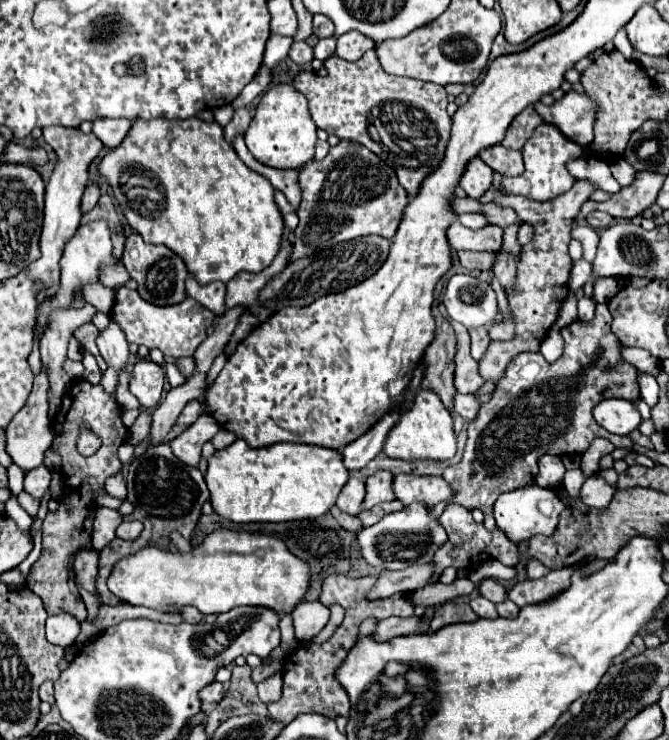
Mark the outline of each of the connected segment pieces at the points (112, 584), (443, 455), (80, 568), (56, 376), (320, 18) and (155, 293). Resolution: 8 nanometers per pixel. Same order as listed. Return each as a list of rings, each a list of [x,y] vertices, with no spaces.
[[[219,529],[209,533],[191,553],[145,547],[121,559],[107,585],[121,601],[157,611],[169,607],[179,611],[183,605],[195,605],[203,615],[219,615],[239,605],[263,605],[279,613],[291,613],[309,587],[309,569],[275,537]]]
[[[419,389],[413,405],[407,413],[401,415],[399,423],[389,431],[385,447],[385,455],[395,459],[451,459],[455,455],[455,433],[453,433],[453,417],[445,409],[443,401],[431,389]]]
[[[83,551],[75,559],[75,581],[79,587],[95,593],[95,577],[97,577],[97,551]]]
[[[85,303],[81,309],[65,309],[61,313],[53,313],[53,321],[49,321],[49,329],[41,337],[41,361],[49,379],[49,417],[53,417],[61,407],[61,399],[67,393],[71,381],[63,369],[63,363],[67,361],[69,339],[75,329],[91,323],[95,313],[97,309],[89,303]]]
[[[313,15],[313,33],[319,39],[331,37],[333,31],[335,31],[335,27],[333,27],[333,21],[329,21],[329,17],[325,17],[325,15]]]
[[[131,233],[125,239],[125,251],[123,251],[121,259],[123,259],[123,265],[129,271],[129,275],[137,281],[137,291],[145,301],[149,301],[153,305],[175,305],[177,301],[185,299],[187,265],[169,247],[145,243],[137,233]]]

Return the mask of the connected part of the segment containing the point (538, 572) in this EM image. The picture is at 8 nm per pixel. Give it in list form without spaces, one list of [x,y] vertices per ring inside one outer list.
[[[527,559],[527,563],[525,563],[525,573],[527,573],[527,577],[537,579],[537,577],[543,577],[543,575],[547,573],[547,569],[545,569],[537,559]]]

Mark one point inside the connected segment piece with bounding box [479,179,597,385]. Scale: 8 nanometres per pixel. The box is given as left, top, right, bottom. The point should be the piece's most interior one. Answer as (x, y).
(543, 269)

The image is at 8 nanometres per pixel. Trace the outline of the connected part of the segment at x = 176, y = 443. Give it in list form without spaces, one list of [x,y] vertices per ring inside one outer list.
[[[201,415],[189,429],[185,429],[179,437],[175,437],[169,445],[173,449],[173,453],[191,467],[197,467],[197,463],[201,461],[201,447],[213,439],[213,435],[219,431],[221,427],[217,425],[217,421],[213,421],[213,417],[209,415]]]

